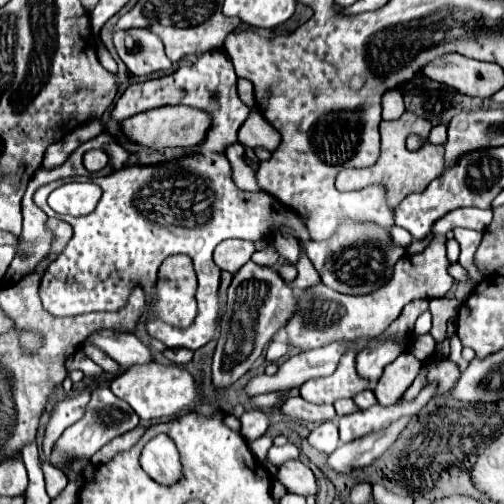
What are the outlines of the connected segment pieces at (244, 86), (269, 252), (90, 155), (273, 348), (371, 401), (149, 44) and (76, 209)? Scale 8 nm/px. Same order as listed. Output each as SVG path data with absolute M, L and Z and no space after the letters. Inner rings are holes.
M238 78L237 89L239 89L239 97L249 106L255 105L255 95L253 95L253 85L251 81L244 78Z
M267 245L263 251L256 251L251 257L254 263L268 267L277 265L277 259L279 259L279 255L277 255L277 251L271 245Z
M93 149L93 151L87 151L85 153L85 169L89 173L95 173L95 171L101 171L105 165L107 165L107 153L101 151L101 149Z
M271 343L269 345L269 349L267 349L267 359L269 361L277 361L277 359L281 359L283 355L287 355L287 343Z
M363 391L363 393L355 395L353 401L355 401L361 409L369 409L369 407L377 405L377 399L375 399L375 393L373 393L373 391Z
M117 29L113 33L115 49L121 61L133 75L151 75L155 71L171 69L171 61L165 55L163 41L149 29Z
M65 183L49 195L49 207L57 213L81 217L89 215L101 199L101 189L95 183Z

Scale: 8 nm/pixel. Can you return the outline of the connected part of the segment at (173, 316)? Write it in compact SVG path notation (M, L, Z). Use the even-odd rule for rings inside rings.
M171 255L167 257L157 273L155 285L155 303L149 307L149 317L161 319L173 327L189 327L197 315L197 301L195 301L197 277L193 271L193 261L187 255Z

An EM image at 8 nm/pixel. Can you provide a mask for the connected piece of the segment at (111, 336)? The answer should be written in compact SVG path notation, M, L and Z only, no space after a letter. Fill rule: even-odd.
M103 331L97 333L93 343L101 347L109 357L113 357L123 369L131 369L135 365L149 365L153 355L147 345L143 345L133 333L115 333Z

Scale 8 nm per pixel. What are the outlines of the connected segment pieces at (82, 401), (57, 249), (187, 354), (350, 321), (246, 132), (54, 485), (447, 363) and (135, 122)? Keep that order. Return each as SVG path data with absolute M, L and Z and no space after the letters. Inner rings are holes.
M83 391L77 397L67 397L65 401L59 401L51 413L51 421L47 425L47 433L45 433L45 441L43 441L43 451L45 455L51 453L55 441L61 437L61 433L73 425L75 421L79 421L79 417L83 417L83 413L87 411L87 401L89 401L89 393Z
M49 219L47 225L49 225L49 229L55 233L53 249L51 249L51 255L47 257L47 263L49 263L49 259L53 261L53 257L59 255L59 253L67 247L67 243L69 243L69 239L71 239L71 235L73 235L73 229L71 229L69 223L65 223L65 221L61 221L61 219Z
M165 349L163 355L175 365L185 365L193 359L193 351L189 351L189 349Z
M435 235L423 253L407 255L399 263L395 263L395 271L391 281L367 295L341 295L325 285L317 285L313 289L303 291L297 297L297 311L293 319L285 325L289 335L289 345L297 349L313 349L321 345L329 345L333 341L353 341L359 337L379 337L391 321L395 321L401 309L413 299L435 299L445 297L445 293L453 285L453 277L447 273L449 259L445 255L445 237Z
M253 111L239 129L239 143L243 147L263 147L267 151L275 151L275 147L279 147L279 141L281 133L259 111Z
M41 463L43 467L43 473L45 473L45 485L47 485L47 493L51 499L57 499L61 495L61 491L67 487L69 479L67 475L59 469L55 469L53 465L47 465L47 463Z
M429 357L427 363L429 363L427 385L435 383L435 395L443 395L451 391L455 381L459 379L459 365L443 357Z
M165 105L159 109L149 109L129 117L121 123L125 135L135 143L151 149L165 149L165 147L195 147L203 143L207 131L211 129L211 113L203 109L195 109L189 105Z

